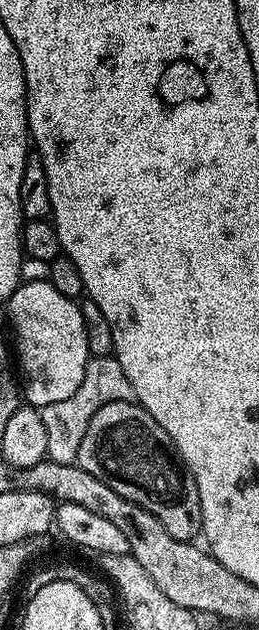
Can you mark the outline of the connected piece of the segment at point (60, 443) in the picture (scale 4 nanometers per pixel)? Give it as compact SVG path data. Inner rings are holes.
M91 356L84 367L84 379L80 379L80 387L76 387L74 394L68 395L68 399L60 399L60 403L41 406L44 431L48 435L47 458L56 463L75 464L80 443L84 443L84 431L88 431L88 423L92 423L92 415L96 415L96 411L108 403L134 400L132 383L128 383L128 375L124 375L124 367L120 367L117 357Z

